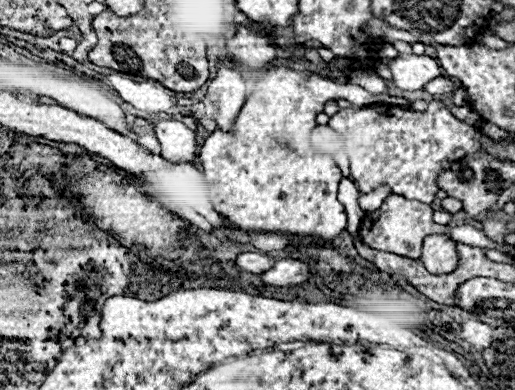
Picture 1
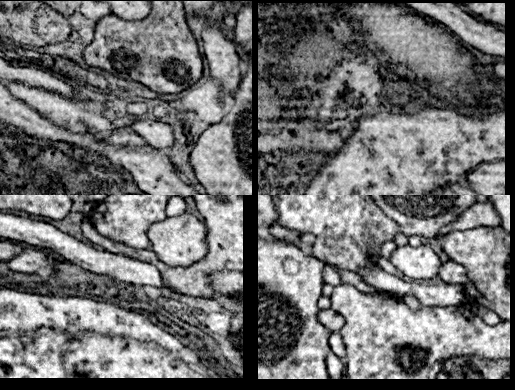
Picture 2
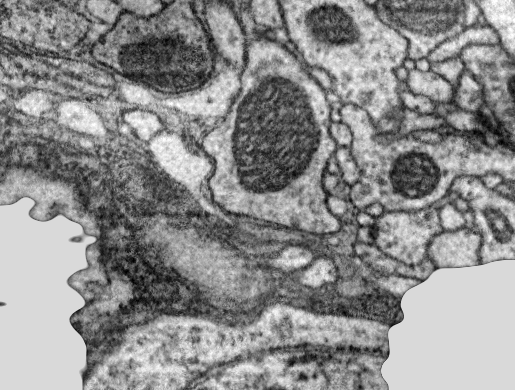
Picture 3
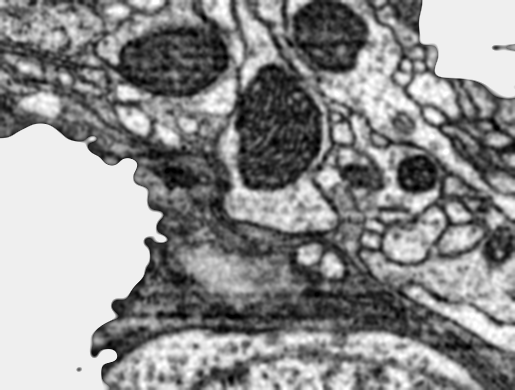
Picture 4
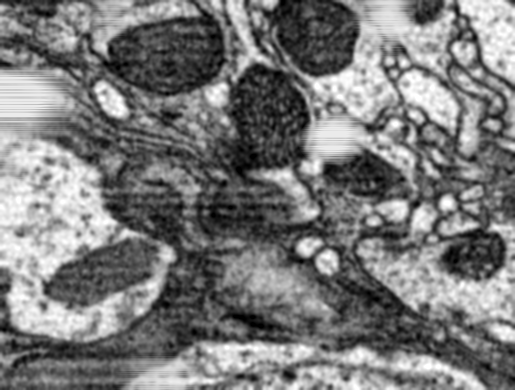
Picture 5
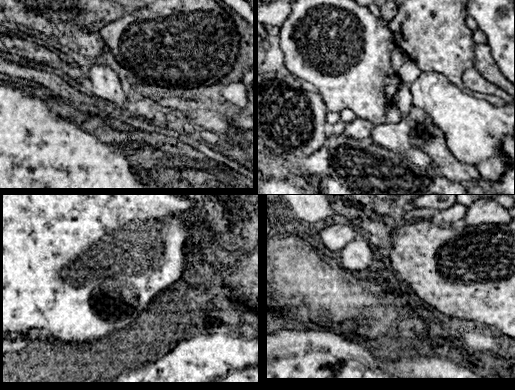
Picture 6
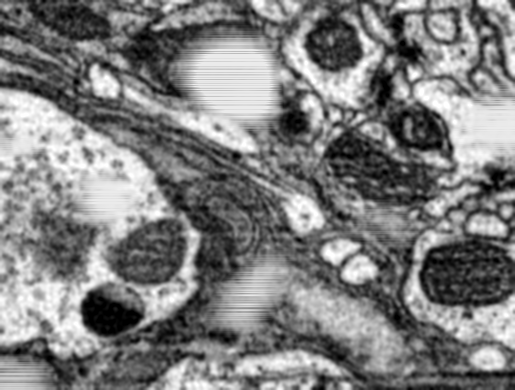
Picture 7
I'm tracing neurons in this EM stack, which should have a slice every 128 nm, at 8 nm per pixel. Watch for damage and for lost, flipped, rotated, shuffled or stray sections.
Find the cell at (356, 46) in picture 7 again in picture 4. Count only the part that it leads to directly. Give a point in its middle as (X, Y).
(322, 21)

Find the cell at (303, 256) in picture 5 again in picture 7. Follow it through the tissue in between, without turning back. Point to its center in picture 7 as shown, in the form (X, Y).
(334, 252)

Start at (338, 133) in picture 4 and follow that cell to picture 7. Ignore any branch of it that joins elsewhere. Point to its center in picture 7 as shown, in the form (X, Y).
(374, 129)

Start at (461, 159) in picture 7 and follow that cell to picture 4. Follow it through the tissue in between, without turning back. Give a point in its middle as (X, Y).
(427, 89)

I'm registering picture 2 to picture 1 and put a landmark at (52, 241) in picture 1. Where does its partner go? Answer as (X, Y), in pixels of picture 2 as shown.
(299, 49)

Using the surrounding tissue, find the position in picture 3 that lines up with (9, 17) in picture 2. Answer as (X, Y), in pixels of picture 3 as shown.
(15, 16)

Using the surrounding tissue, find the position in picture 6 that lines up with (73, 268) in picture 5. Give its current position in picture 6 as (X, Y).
(64, 256)

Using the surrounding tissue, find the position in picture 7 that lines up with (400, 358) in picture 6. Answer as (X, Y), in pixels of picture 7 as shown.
(391, 370)

